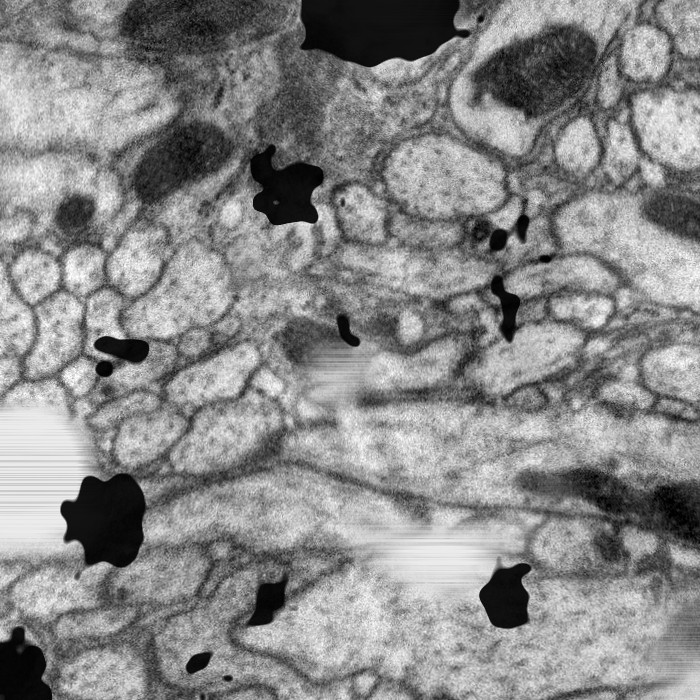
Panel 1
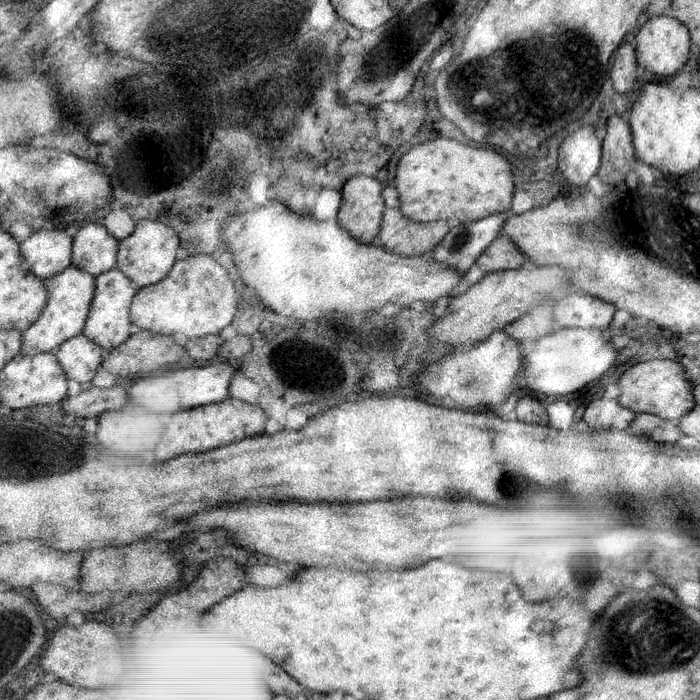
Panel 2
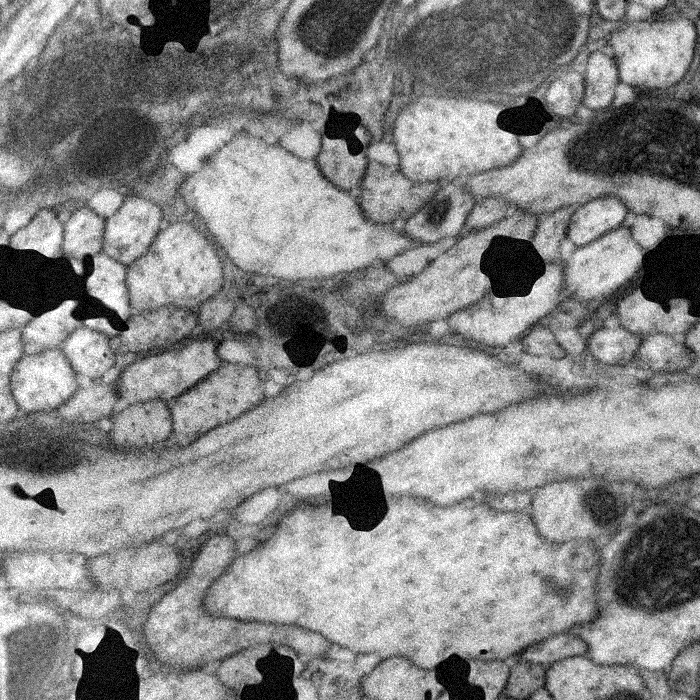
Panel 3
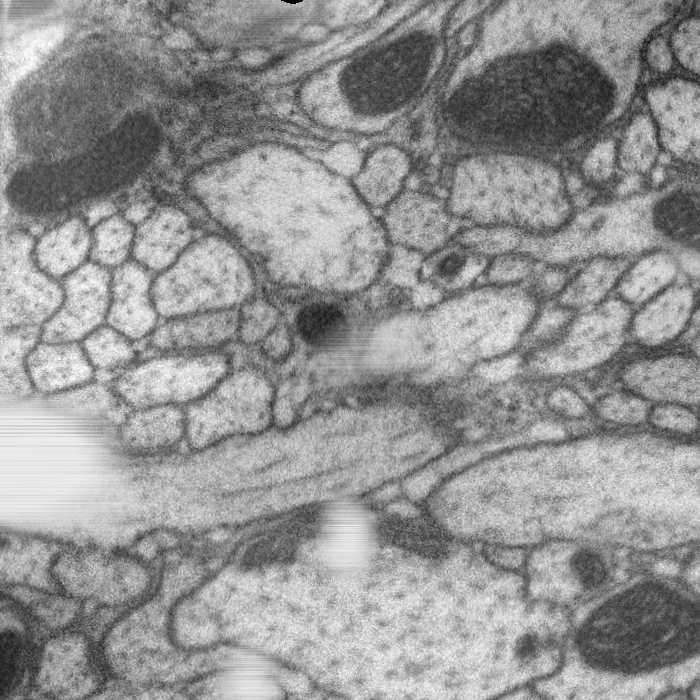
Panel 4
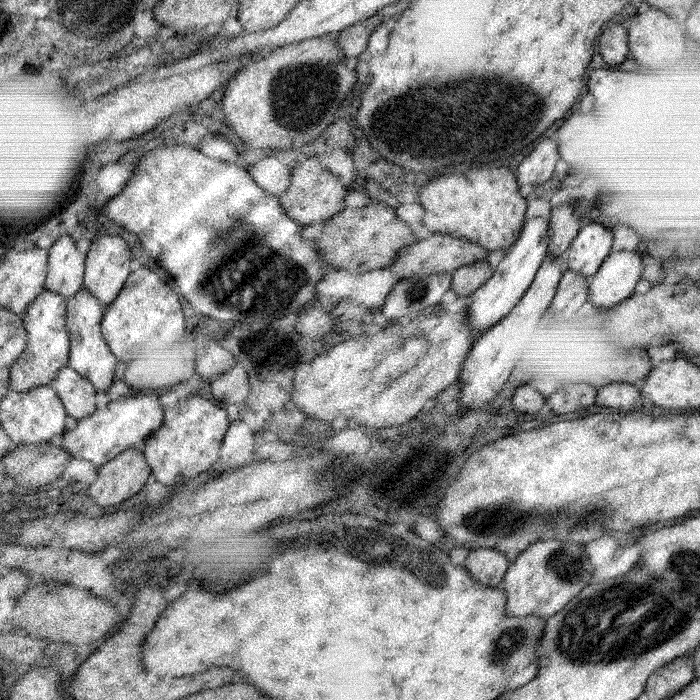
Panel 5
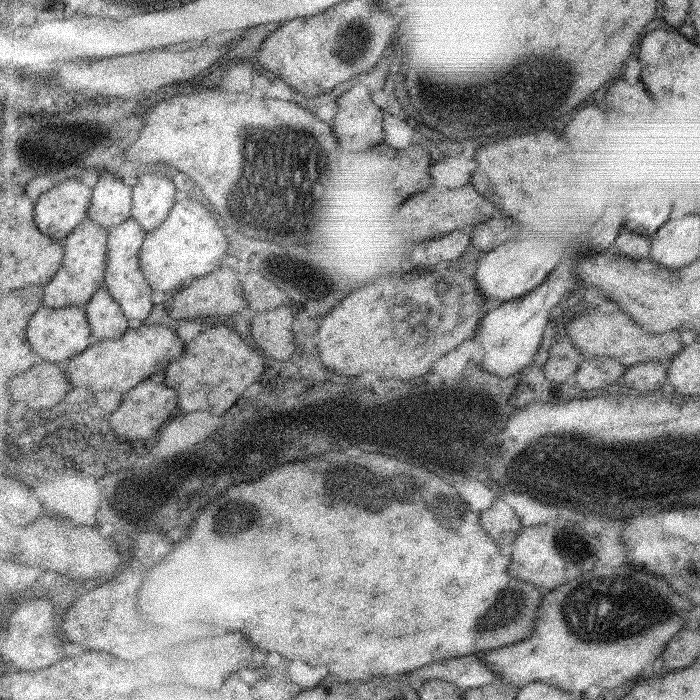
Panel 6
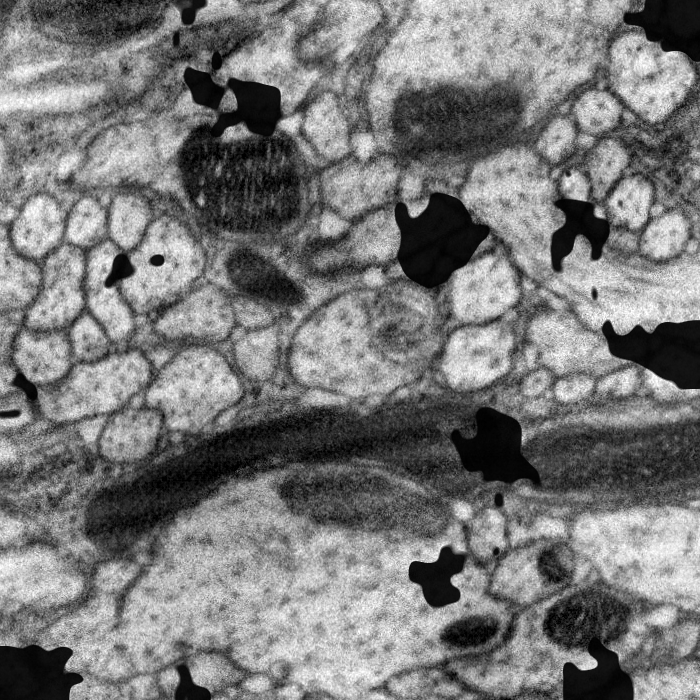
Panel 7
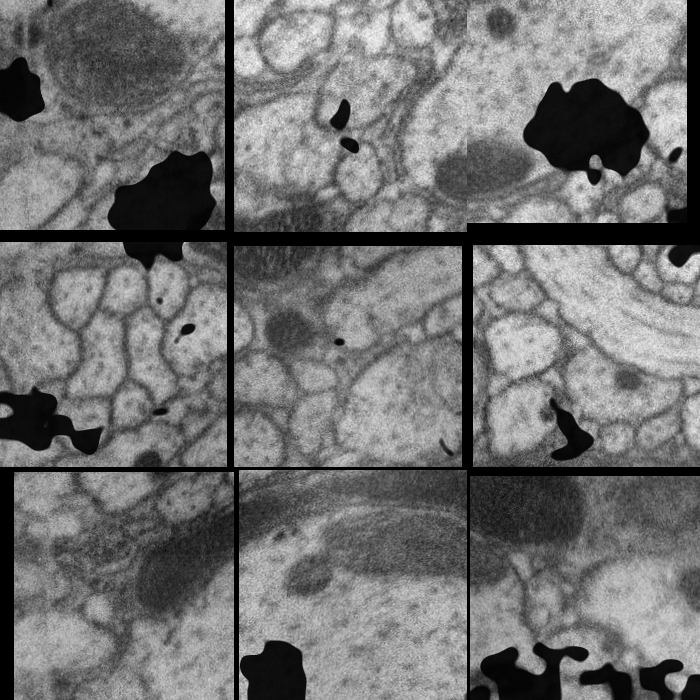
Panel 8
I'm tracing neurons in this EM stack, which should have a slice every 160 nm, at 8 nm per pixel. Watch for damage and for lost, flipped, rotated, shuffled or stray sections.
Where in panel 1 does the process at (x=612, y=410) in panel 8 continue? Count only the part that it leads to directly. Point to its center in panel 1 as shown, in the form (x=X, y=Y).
(x=677, y=370)

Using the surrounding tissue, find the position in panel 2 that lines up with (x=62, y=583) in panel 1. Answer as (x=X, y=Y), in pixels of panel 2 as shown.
(x=66, y=555)

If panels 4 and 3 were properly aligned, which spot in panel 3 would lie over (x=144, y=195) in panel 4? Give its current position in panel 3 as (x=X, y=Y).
(x=107, y=186)

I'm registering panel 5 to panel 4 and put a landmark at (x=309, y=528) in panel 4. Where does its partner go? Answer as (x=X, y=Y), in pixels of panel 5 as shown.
(x=286, y=542)

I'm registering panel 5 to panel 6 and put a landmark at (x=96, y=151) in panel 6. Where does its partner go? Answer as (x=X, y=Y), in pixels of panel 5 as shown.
(x=45, y=213)

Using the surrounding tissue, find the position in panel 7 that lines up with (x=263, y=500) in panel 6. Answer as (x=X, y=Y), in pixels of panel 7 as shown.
(x=254, y=517)

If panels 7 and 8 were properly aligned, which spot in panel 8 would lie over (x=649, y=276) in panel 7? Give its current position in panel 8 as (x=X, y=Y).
(x=696, y=329)

